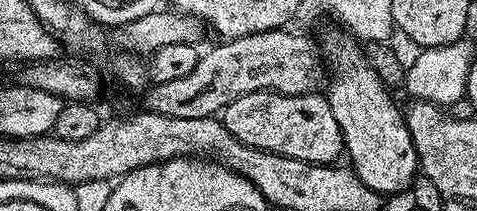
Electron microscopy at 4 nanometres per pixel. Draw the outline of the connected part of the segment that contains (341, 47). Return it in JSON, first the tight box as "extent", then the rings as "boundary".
{"extent":[318,28,418,193],"boundary":[[[343,28],[328,29],[318,40],[318,49],[322,54],[323,64],[330,74],[327,82],[326,96],[330,103],[330,111],[334,111],[334,119],[338,119],[338,127],[344,136],[346,157],[349,157],[350,167],[366,183],[368,187],[381,193],[400,193],[411,190],[418,176],[418,162],[416,148],[408,126],[404,124],[404,115],[401,106],[396,106],[396,101],[391,97],[389,86],[383,85],[374,75],[374,71],[366,63],[361,42],[357,41],[351,33]]]}

